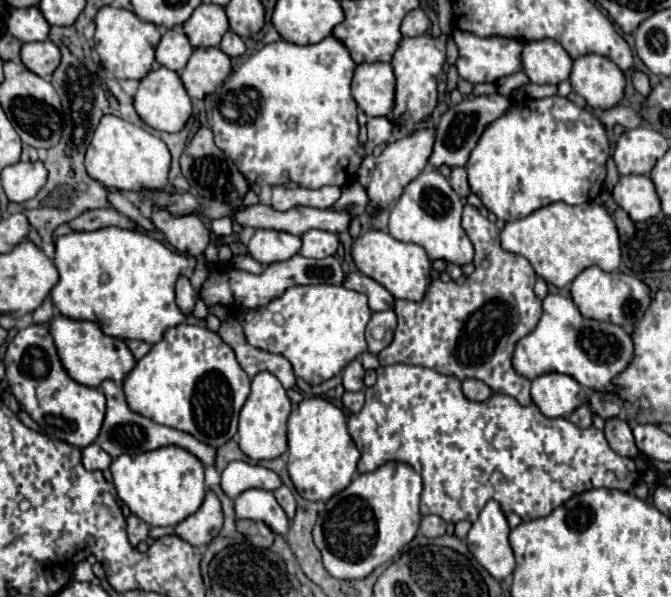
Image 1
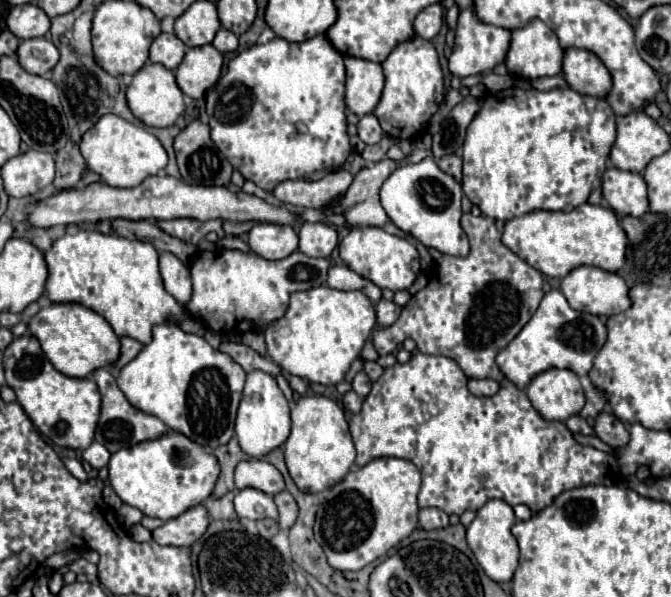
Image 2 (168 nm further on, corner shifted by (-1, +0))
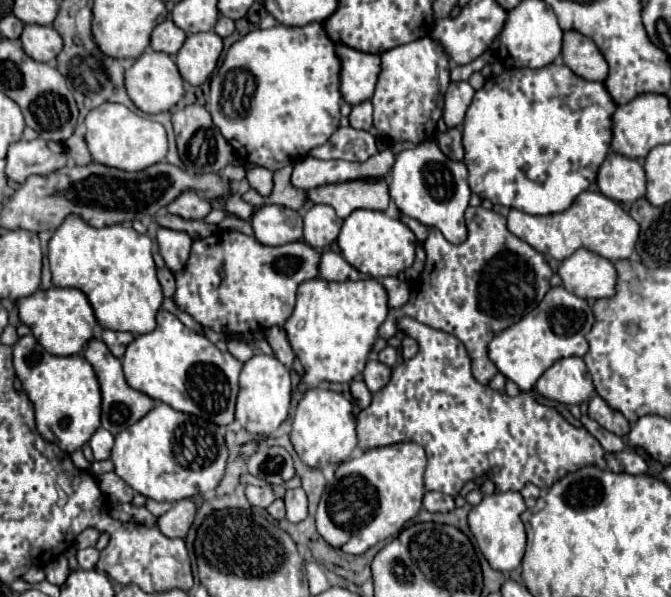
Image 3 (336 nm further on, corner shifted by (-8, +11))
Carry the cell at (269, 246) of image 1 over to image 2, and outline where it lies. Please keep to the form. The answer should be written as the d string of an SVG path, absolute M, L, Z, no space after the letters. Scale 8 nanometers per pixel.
M257 222L249 234L247 242L251 250L267 260L279 260L289 256L297 250L299 238L297 232L289 224L271 224L271 222Z

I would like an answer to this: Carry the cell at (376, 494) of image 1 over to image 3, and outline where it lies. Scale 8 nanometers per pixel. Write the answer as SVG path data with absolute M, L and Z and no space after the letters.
M416 443L368 449L364 455L340 463L334 481L326 485L316 513L318 533L336 549L362 555L378 541L396 535L406 521L418 515L424 497L426 453Z

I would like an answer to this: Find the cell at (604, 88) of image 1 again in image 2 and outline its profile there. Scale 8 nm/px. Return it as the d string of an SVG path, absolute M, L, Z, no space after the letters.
M567 48L563 56L563 78L565 82L585 96L605 98L611 88L609 72L589 50Z

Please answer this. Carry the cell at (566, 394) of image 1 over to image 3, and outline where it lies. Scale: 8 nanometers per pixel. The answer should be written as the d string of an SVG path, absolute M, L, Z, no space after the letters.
M566 357L556 361L536 381L536 391L564 405L580 405L590 399L594 385L582 357Z

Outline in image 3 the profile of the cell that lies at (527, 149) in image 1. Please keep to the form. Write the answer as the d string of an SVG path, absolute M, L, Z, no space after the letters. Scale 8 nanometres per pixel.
M546 65L542 69L514 69L514 71L506 71L498 77L490 77L486 79L484 87L480 91L476 91L472 105L466 113L466 121L464 121L464 149L466 149L466 157L464 163L468 167L468 185L472 189L472 193L480 195L482 199L488 199L492 203L500 203L506 207L514 207L532 215L550 215L550 213L560 213L564 209L568 209L572 205L572 201L590 187L590 183L596 181L596 173L604 161L604 157L608 155L610 149L610 141L612 141L612 113L616 111L616 103L612 101L612 97L608 97L608 91L604 89L602 83L592 83L586 81L578 75L574 75L566 65Z

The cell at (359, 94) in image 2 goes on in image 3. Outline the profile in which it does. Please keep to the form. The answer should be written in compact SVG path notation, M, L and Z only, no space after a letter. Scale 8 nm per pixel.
M336 45L336 55L342 61L340 91L350 105L368 101L376 89L376 77L380 75L380 55L360 53L358 49Z

